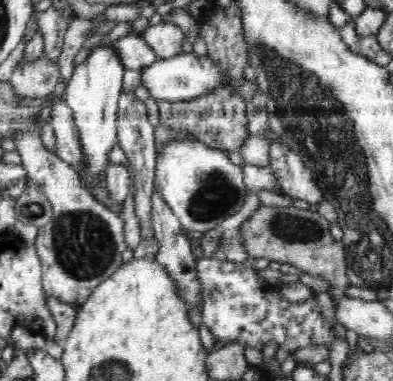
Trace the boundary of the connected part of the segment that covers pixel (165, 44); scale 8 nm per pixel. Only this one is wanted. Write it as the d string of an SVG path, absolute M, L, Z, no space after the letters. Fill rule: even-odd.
M161 22L144 30L143 40L154 50L157 60L169 59L182 53L184 32L170 22Z

